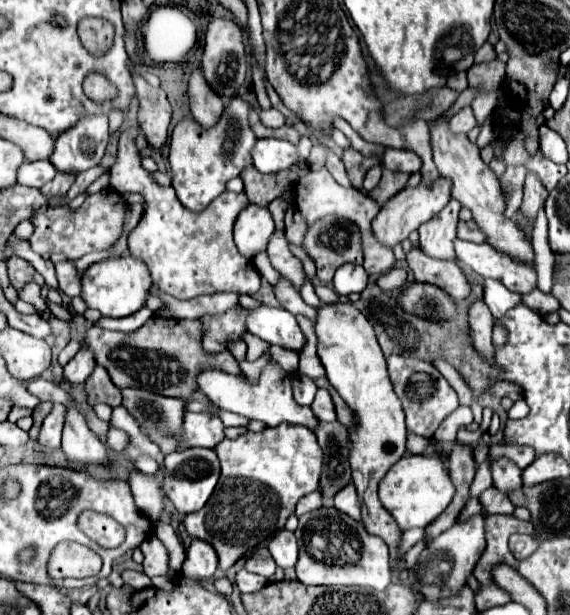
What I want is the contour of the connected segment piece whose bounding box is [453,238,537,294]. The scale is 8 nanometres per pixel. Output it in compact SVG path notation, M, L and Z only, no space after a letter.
M455 238L455 252L461 262L465 262L469 268L473 268L483 278L493 278L503 282L509 290L527 294L533 288L537 288L537 274L531 266L523 266L519 262L513 262L505 258L505 254L493 250L485 244L473 244Z

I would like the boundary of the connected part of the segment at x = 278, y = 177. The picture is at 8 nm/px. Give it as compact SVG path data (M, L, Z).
M247 166L241 172L241 180L245 184L245 194L247 194L249 202L267 206L273 198L277 198L289 190L295 176L291 170L283 170L283 172L275 172L275 174L261 174L261 172L257 172L255 166Z

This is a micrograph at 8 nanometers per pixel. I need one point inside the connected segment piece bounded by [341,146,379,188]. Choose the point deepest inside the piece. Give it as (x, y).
(357, 165)

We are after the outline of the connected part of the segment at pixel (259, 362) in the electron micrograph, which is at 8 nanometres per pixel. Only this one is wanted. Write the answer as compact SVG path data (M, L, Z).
M261 356L261 358L257 358L255 362L239 362L239 368L241 368L241 372L247 376L247 380L249 382L255 382L257 378L259 378L259 372L263 370L263 366L269 362L269 358L265 358L265 356Z

